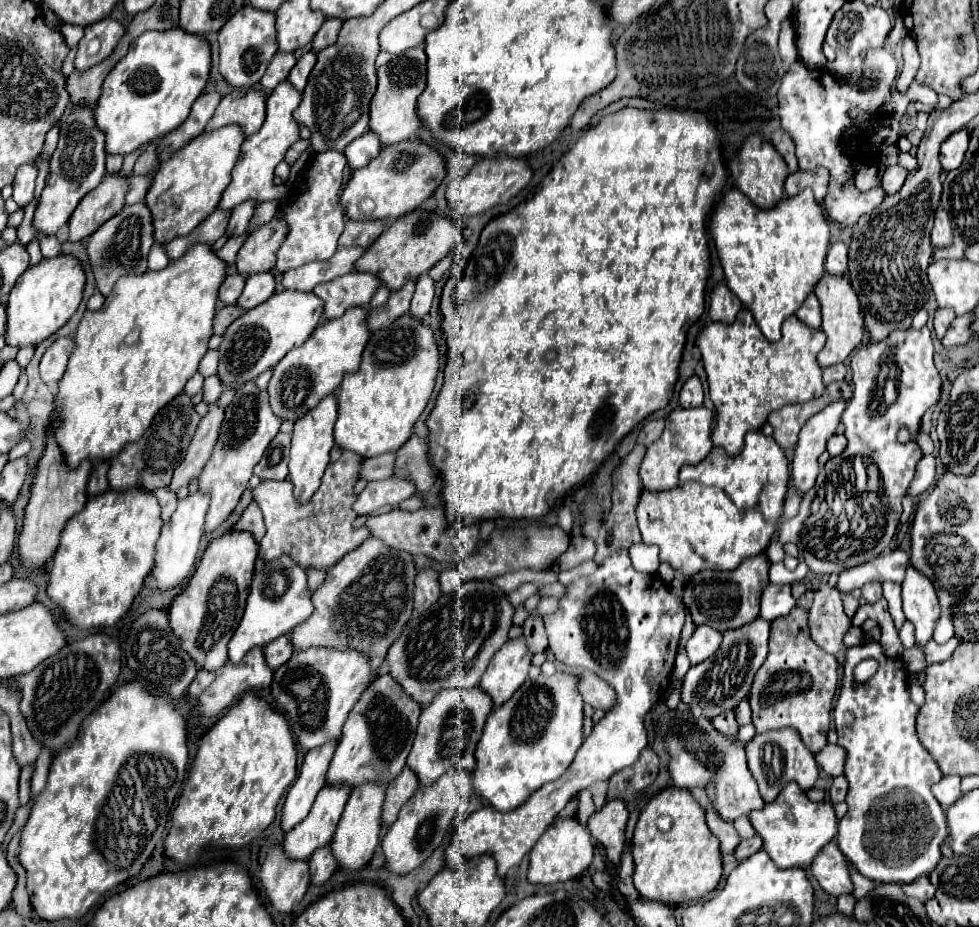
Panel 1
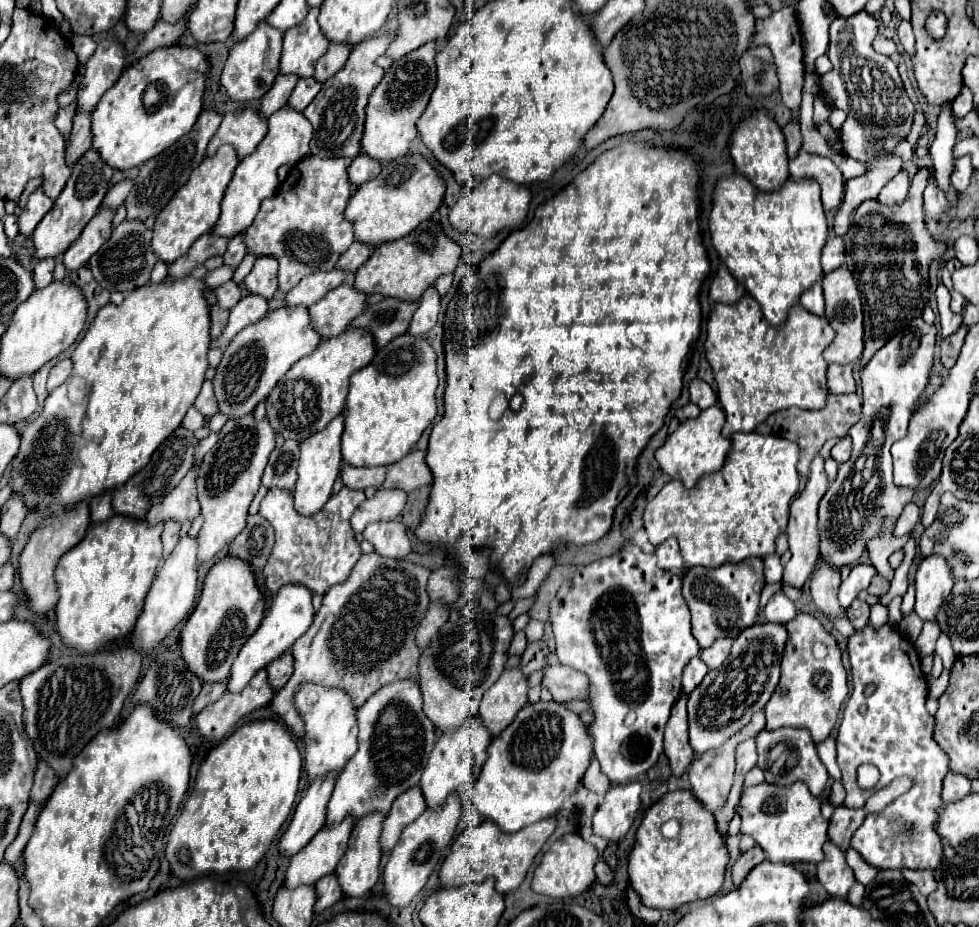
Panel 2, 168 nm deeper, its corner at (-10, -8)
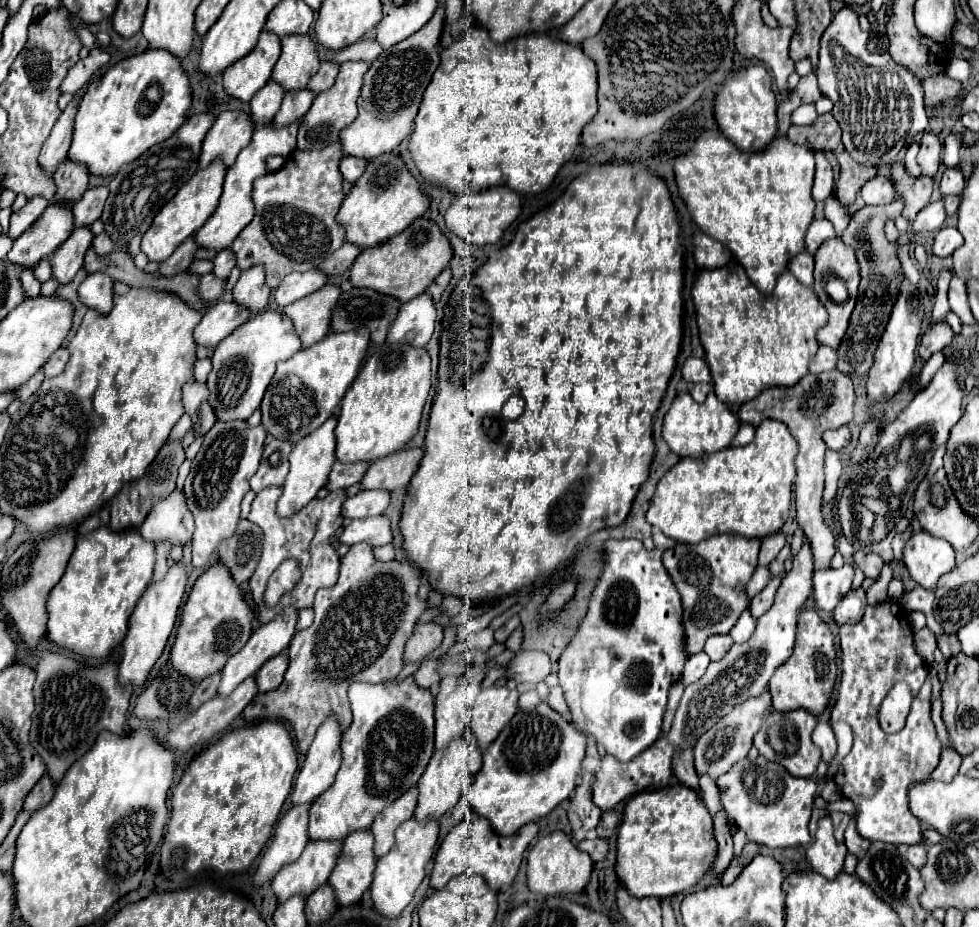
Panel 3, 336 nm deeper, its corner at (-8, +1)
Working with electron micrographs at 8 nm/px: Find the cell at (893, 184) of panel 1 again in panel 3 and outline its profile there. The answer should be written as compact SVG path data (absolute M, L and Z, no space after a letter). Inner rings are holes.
M876 175L864 183L860 195L866 205L888 205L896 199L896 187L888 177Z

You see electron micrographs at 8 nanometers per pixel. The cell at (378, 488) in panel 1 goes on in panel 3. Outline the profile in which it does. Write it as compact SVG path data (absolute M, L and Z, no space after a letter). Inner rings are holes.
M374 489L374 491L360 491L358 495L350 497L344 507L342 515L346 519L360 519L370 515L382 515L390 503L390 491Z

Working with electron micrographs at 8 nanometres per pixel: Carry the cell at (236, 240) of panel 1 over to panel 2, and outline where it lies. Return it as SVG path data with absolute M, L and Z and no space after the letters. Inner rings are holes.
M220 266L220 268L212 270L212 272L206 272L206 274L202 276L202 280L204 280L204 284L206 284L208 288L216 288L216 286L224 284L226 280L232 280L232 274L234 274L232 268Z

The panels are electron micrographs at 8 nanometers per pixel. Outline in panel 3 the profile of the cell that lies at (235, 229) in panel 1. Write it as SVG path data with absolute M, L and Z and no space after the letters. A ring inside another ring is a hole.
M226 247L226 249L216 253L216 257L214 257L214 273L218 277L226 279L234 265L236 265L236 255L234 255L234 251L230 247Z

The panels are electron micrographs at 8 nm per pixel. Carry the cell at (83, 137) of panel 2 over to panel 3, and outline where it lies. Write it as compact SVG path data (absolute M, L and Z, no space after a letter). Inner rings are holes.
M66 159L54 173L56 195L54 201L76 203L80 195L88 189L88 167L84 163Z

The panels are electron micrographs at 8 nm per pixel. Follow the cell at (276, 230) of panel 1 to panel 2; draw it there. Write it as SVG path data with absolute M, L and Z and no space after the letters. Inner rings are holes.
M270 256L256 258L252 272L244 278L244 288L248 294L270 300L278 288L278 262Z

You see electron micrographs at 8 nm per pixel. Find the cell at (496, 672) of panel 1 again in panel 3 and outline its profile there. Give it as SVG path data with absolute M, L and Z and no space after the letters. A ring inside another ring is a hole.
M490 685L480 691L470 723L480 749L486 749L488 743L492 743L492 739L496 739L496 735L504 729L504 723L508 723L508 719L516 715L518 697L518 691L500 685Z

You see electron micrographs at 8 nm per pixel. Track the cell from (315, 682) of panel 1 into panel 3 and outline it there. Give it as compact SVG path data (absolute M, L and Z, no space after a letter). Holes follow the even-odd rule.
M328 715L318 727L316 737L306 753L306 761L296 777L292 803L310 803L330 785L342 763L342 729L336 715Z

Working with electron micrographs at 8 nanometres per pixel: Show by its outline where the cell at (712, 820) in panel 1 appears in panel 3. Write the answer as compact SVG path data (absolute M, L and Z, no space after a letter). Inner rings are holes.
M766 691L756 699L748 699L740 705L736 705L724 719L720 719L720 723L716 723L716 727L712 727L708 733L704 733L694 747L694 765L696 765L698 777L706 775L716 781L720 775L728 773L734 767L734 763L742 761L752 747L752 737L764 725L764 719L768 717L770 711L772 711L770 693Z

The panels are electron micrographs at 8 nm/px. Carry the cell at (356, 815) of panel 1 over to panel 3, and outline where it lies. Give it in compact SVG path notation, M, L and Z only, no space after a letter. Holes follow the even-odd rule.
M370 829L352 831L344 839L344 849L342 849L342 853L338 857L338 863L336 863L330 879L328 879L328 883L332 883L332 887L336 891L338 905L352 905L352 903L360 901L362 893L372 883L374 869L376 869L376 855L374 855L374 835L372 835L372 831Z

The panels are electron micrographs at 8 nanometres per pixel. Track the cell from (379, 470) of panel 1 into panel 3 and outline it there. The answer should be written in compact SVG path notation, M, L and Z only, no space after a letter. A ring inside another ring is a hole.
M336 461L332 465L332 471L330 471L330 479L328 479L328 489L334 491L334 489L346 489L354 483L360 483L364 473L368 471L370 463L368 461L356 461L356 463L340 463Z

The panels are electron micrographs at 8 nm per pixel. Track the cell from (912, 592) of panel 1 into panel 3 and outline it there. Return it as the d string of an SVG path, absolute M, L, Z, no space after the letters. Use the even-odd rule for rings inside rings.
M926 531L914 533L904 547L904 565L910 577L926 589L936 587L938 579L952 571L956 553L944 539L936 539Z

